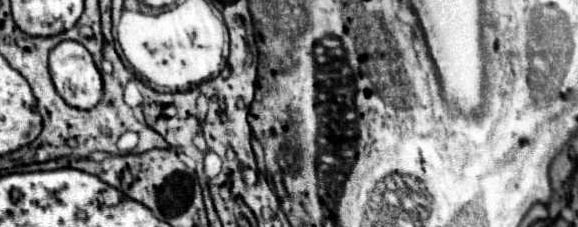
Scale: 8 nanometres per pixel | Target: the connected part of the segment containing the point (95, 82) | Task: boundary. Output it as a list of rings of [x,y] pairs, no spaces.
[[[62,41],[50,53],[50,75],[60,97],[76,109],[92,109],[102,99],[102,75],[96,69],[88,49],[76,41]]]

